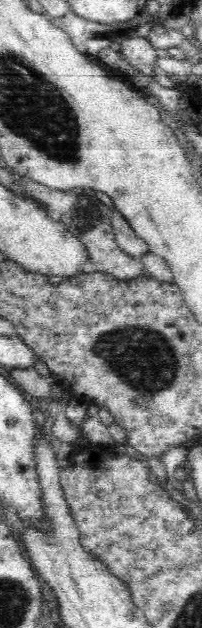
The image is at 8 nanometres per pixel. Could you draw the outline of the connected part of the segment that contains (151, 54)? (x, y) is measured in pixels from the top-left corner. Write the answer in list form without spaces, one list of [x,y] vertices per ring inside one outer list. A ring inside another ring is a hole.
[[[141,36],[130,37],[120,42],[120,56],[136,70],[140,70],[144,76],[155,79],[158,57],[156,48],[150,44],[147,38]]]

